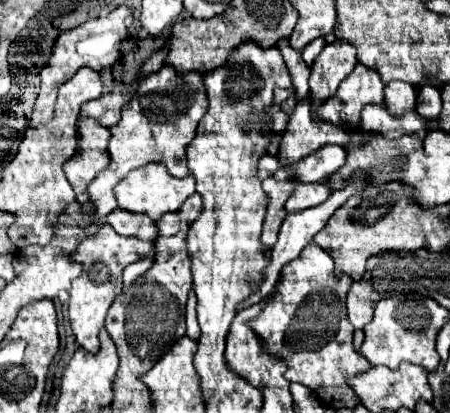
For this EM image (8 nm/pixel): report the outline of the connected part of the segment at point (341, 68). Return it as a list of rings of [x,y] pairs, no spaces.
[[[335,41],[319,53],[311,67],[309,79],[309,89],[313,95],[311,117],[315,121],[321,121],[321,117],[317,115],[317,103],[325,103],[325,99],[329,99],[333,91],[337,91],[341,79],[345,79],[353,71],[355,63],[355,47],[345,41]]]

